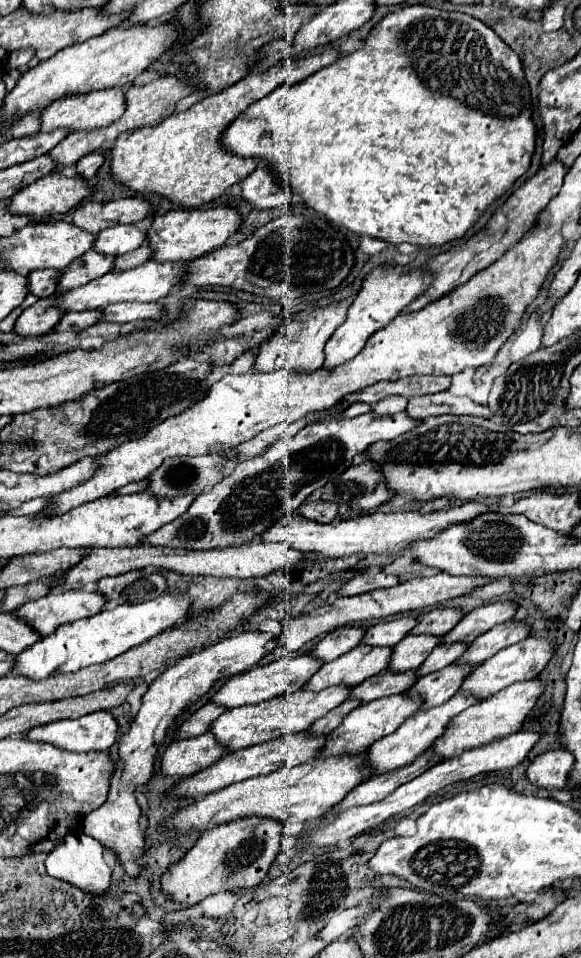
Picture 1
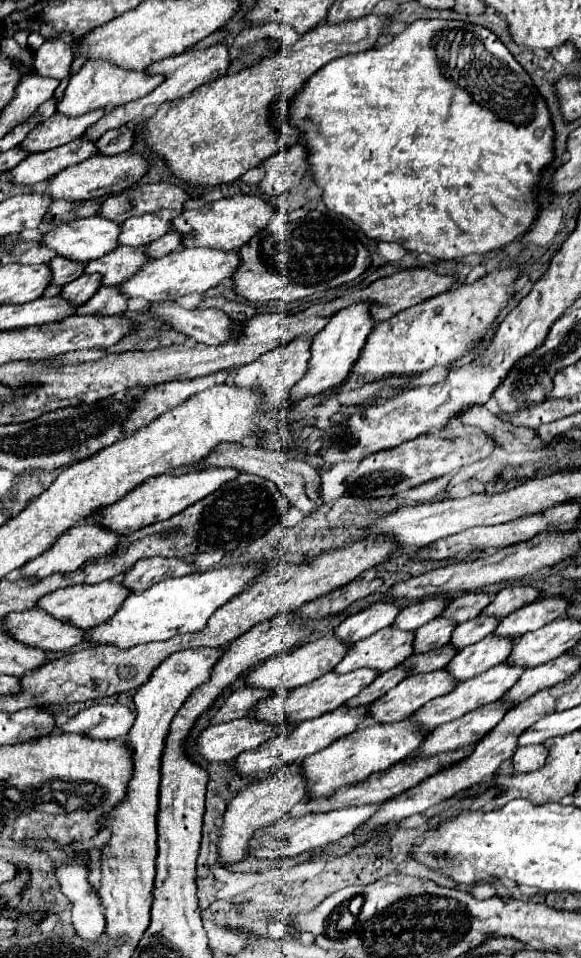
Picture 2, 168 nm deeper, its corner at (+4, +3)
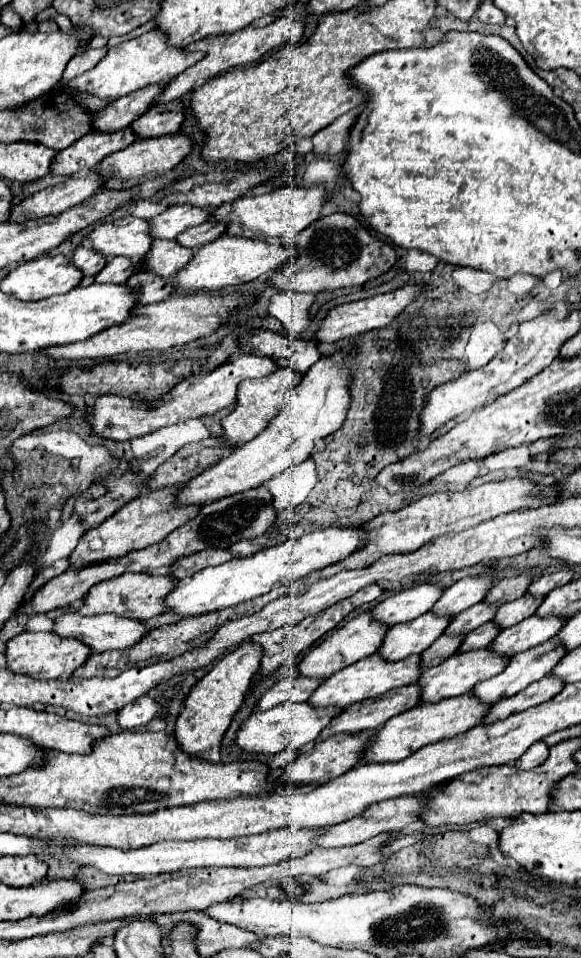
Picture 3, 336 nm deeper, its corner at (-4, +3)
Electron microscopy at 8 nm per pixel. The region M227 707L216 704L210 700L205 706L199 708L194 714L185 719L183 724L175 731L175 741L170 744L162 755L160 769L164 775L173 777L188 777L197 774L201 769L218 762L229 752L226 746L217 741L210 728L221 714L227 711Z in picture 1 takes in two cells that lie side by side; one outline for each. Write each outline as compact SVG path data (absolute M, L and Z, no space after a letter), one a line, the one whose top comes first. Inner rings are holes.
M210 700L205 706L184 720L183 724L175 731L176 738L189 739L206 734L207 731L210 731L212 722L215 722L227 710L227 707Z
M211 731L189 739L178 739L162 755L160 769L164 775L188 777L218 762L229 752Z

